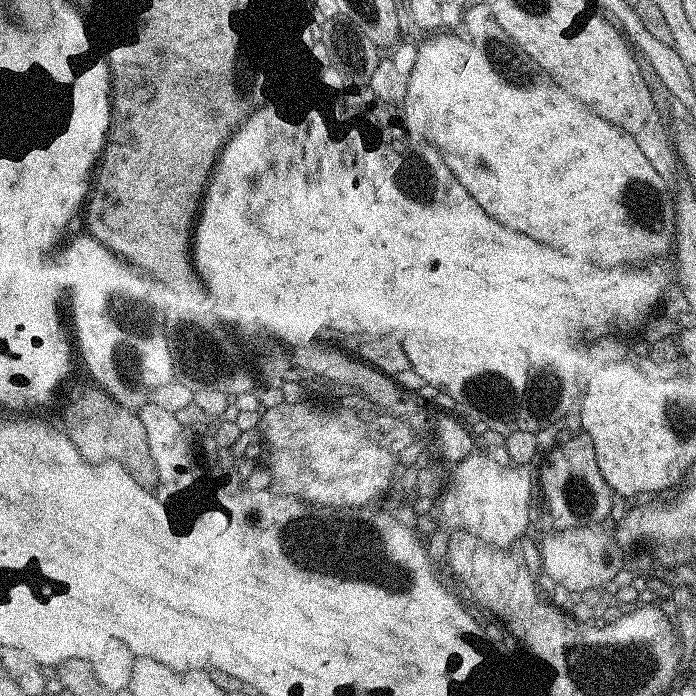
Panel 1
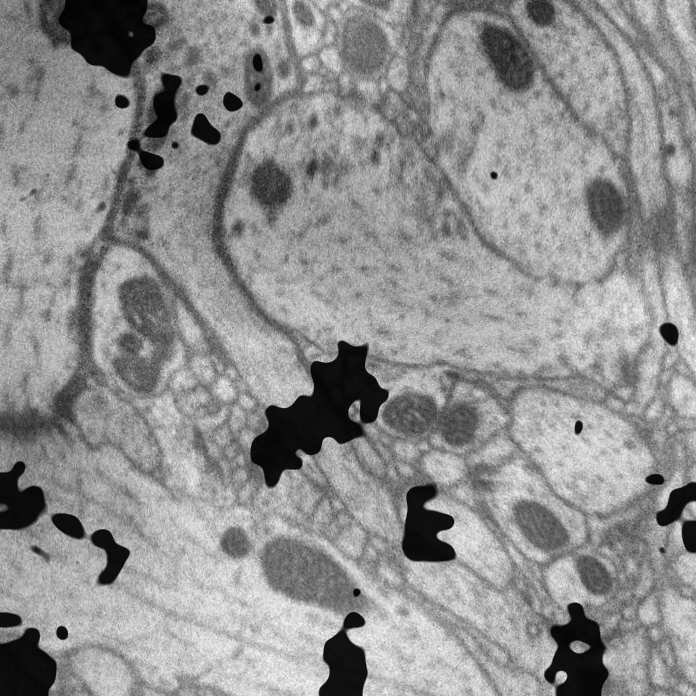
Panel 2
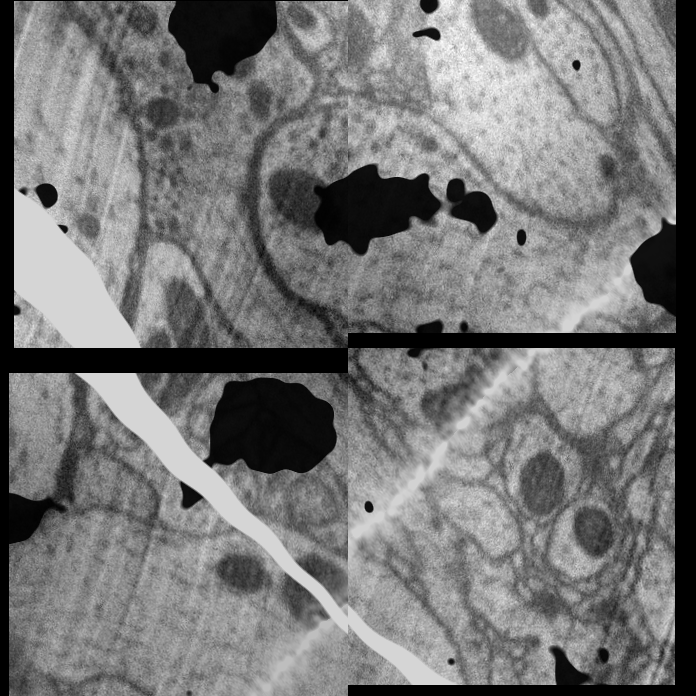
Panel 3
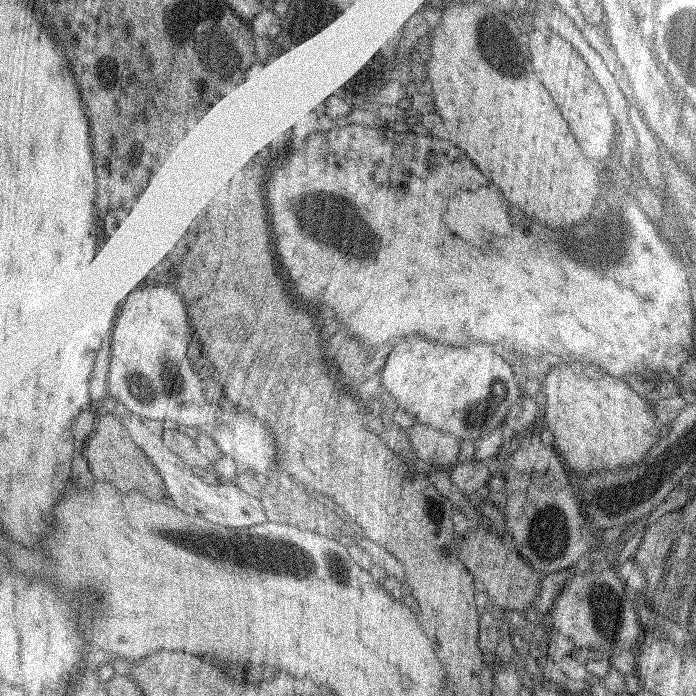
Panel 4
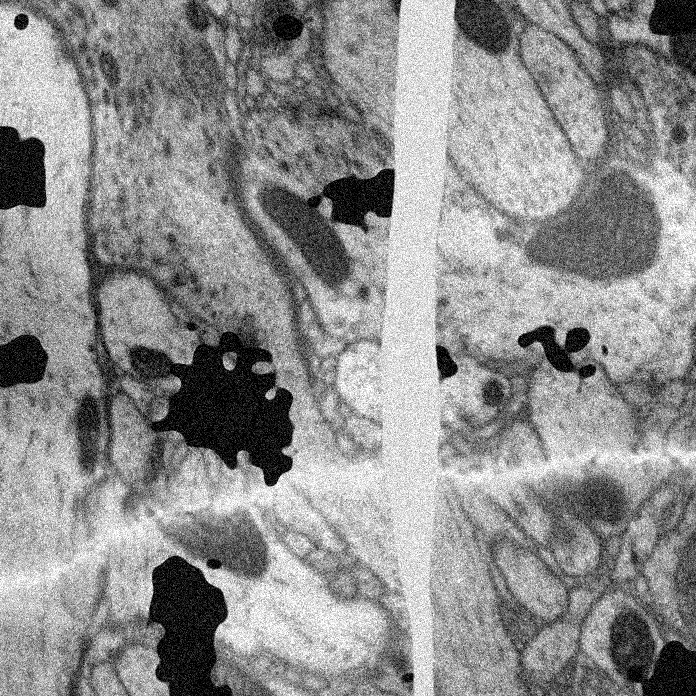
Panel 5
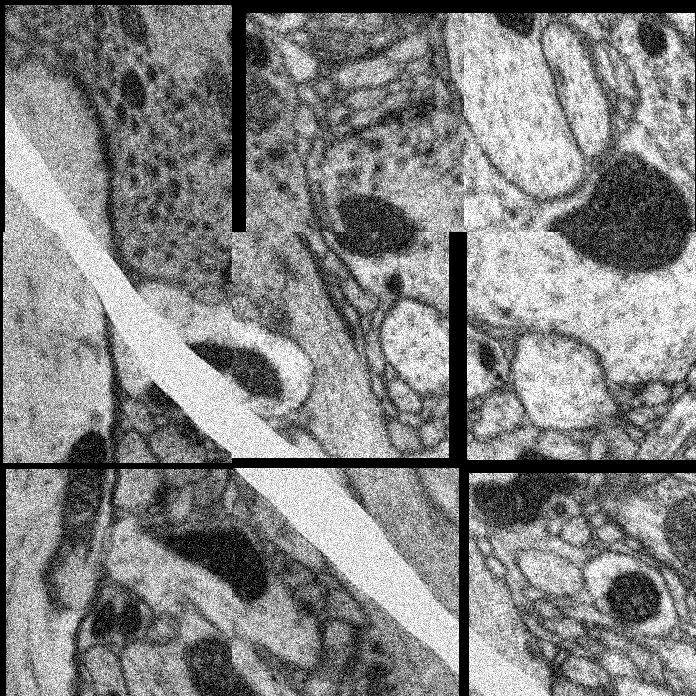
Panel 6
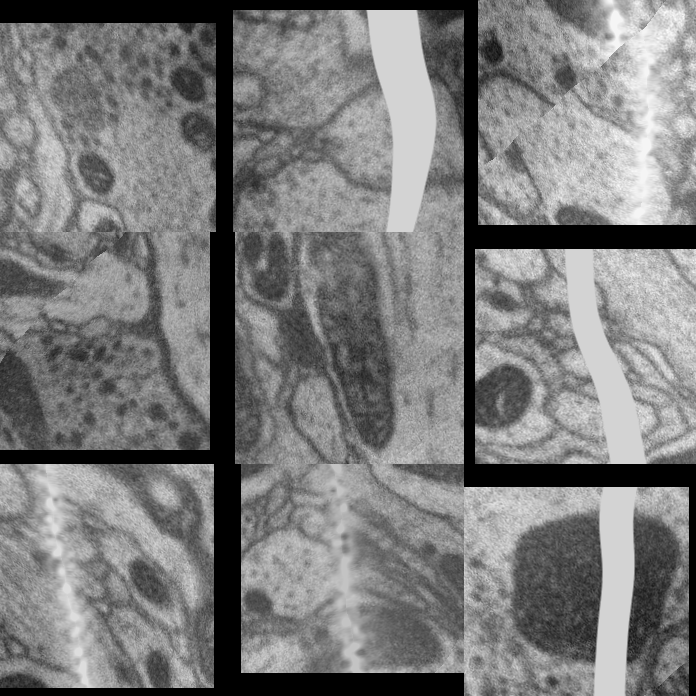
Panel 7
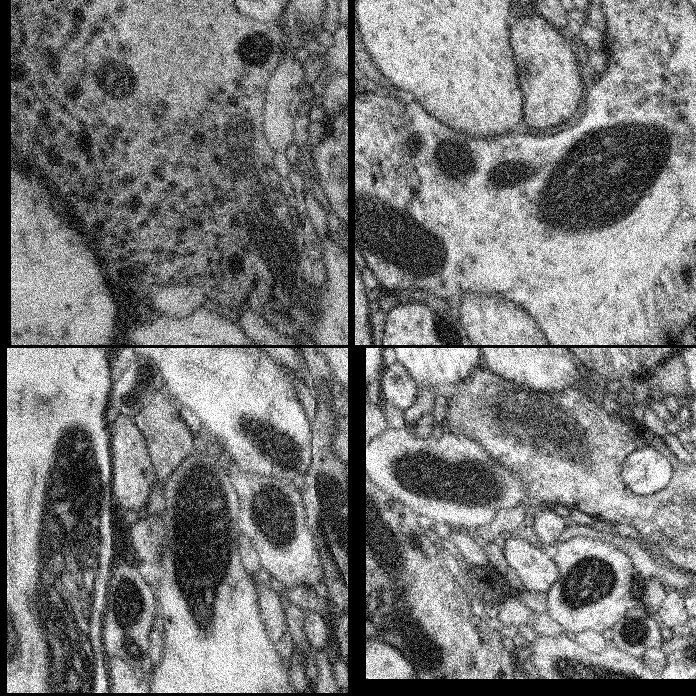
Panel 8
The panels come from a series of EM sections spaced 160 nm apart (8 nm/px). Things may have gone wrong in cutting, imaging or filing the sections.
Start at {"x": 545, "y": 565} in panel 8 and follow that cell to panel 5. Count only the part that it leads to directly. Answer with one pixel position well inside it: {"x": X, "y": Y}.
{"x": 537, "y": 590}

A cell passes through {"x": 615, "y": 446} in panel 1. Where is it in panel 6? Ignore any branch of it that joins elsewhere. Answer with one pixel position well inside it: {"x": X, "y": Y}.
{"x": 560, "y": 381}

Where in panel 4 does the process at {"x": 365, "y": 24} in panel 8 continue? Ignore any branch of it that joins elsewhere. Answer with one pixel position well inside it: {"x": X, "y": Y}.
{"x": 493, "y": 104}

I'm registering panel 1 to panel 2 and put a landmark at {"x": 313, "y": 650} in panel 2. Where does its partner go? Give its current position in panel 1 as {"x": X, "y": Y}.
{"x": 307, "y": 615}

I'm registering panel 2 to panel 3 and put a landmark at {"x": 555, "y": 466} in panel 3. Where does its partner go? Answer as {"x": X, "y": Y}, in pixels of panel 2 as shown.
{"x": 543, "y": 512}

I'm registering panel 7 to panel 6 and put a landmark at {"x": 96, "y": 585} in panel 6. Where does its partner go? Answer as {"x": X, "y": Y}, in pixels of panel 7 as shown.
{"x": 298, "y": 279}

